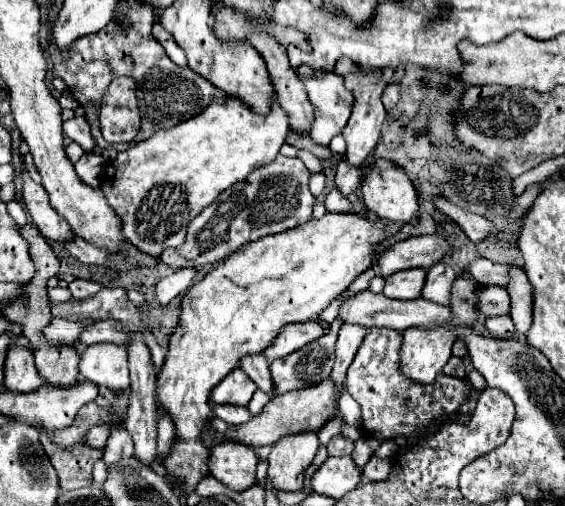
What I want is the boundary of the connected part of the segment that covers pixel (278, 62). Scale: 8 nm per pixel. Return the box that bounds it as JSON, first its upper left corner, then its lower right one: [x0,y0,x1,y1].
[250,35,314,131]

